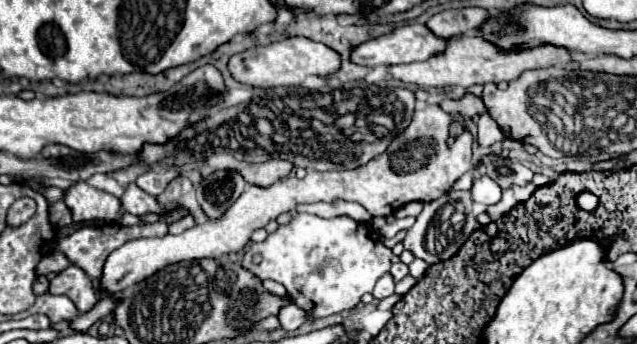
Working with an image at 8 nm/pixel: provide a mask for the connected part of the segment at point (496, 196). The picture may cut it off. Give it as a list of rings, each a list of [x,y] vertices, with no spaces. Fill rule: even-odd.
[[[481,175],[473,181],[473,187],[471,187],[471,195],[473,195],[473,201],[479,201],[479,203],[485,203],[485,205],[493,205],[501,199],[501,187],[487,175]]]

